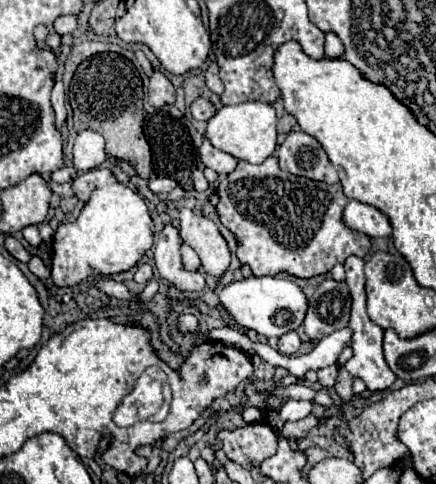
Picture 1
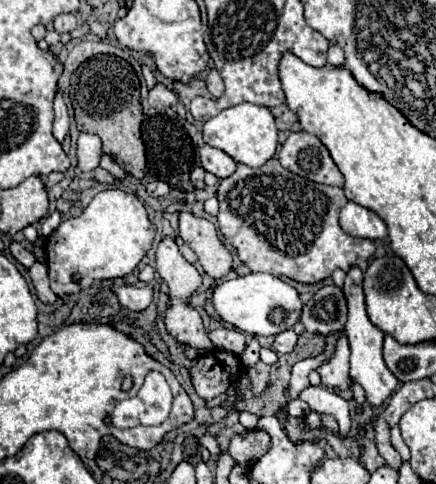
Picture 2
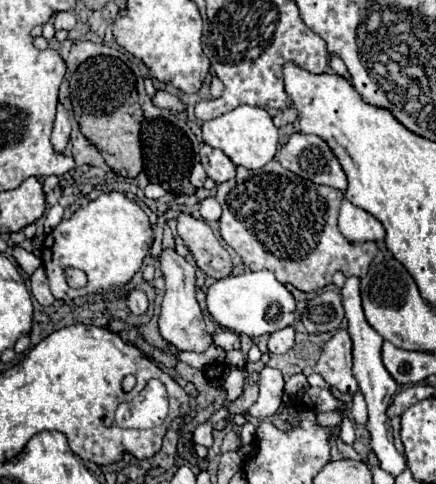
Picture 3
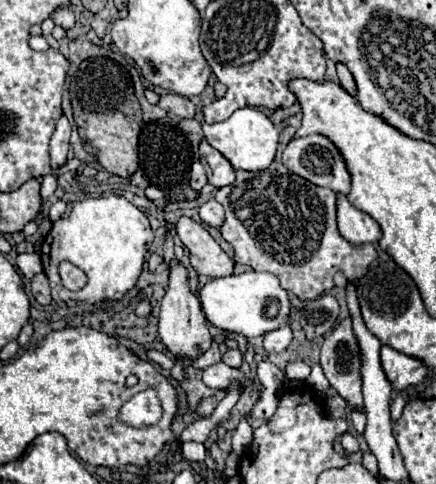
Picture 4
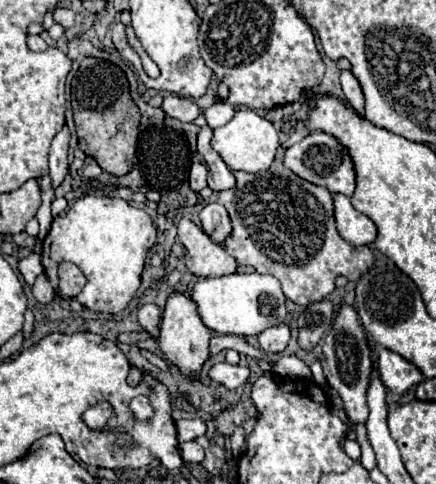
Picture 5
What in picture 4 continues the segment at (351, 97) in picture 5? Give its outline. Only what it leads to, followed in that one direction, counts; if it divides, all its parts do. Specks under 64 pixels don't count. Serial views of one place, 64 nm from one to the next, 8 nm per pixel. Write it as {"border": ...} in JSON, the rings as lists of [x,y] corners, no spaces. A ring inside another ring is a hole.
{"border":[[[336,62],[336,70],[338,70],[338,80],[340,80],[340,84],[342,84],[350,94],[356,94],[356,82],[354,82],[350,70],[348,70],[342,62]]]}

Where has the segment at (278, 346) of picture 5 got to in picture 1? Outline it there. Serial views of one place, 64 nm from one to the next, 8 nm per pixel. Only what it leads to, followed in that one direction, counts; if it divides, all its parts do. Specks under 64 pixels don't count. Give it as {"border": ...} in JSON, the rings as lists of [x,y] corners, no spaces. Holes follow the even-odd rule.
{"border":[[[288,332],[288,334],[284,334],[284,336],[280,336],[280,340],[278,340],[278,350],[282,352],[282,354],[288,354],[288,356],[292,356],[292,354],[296,354],[296,350],[300,348],[300,336],[296,334],[296,332]]]}

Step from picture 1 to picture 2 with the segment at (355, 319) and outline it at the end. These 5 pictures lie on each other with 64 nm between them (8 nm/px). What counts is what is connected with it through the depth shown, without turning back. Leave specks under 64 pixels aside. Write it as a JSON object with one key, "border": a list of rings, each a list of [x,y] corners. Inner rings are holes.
{"border":[[[352,266],[348,272],[346,272],[346,280],[344,280],[344,294],[346,294],[346,300],[348,300],[348,322],[344,326],[344,334],[350,342],[350,350],[352,350],[352,356],[350,356],[350,376],[354,382],[362,384],[362,388],[366,390],[366,400],[370,406],[378,408],[396,388],[398,388],[398,380],[396,376],[388,370],[388,366],[384,364],[384,358],[382,358],[382,340],[384,340],[384,332],[380,328],[376,328],[370,320],[368,320],[368,314],[366,314],[366,306],[364,306],[364,292],[362,292],[362,278],[364,278],[364,272],[356,266]]]}

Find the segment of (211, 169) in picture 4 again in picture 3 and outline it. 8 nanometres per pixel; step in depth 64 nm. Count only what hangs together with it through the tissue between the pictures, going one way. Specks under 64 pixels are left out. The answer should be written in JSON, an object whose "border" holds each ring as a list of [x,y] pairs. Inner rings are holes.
{"border":[[[204,144],[200,148],[200,158],[202,158],[202,166],[204,166],[206,174],[216,184],[222,184],[226,180],[232,180],[232,176],[236,174],[236,166],[232,164],[232,160],[222,150],[216,150],[216,148]]]}

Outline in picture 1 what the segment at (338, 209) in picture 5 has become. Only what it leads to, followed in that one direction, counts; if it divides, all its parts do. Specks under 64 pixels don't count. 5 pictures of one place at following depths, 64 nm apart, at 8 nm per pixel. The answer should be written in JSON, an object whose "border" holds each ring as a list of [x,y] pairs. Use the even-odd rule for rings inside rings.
{"border":[[[350,200],[350,204],[344,208],[344,224],[370,238],[388,238],[392,234],[388,216],[378,208],[358,200]]]}

